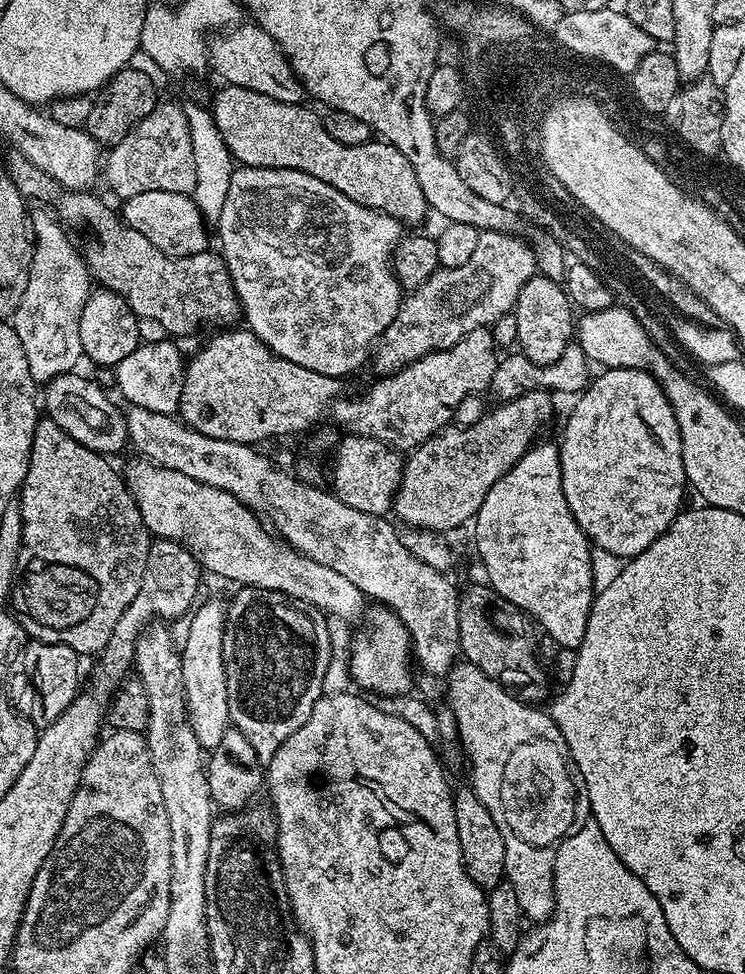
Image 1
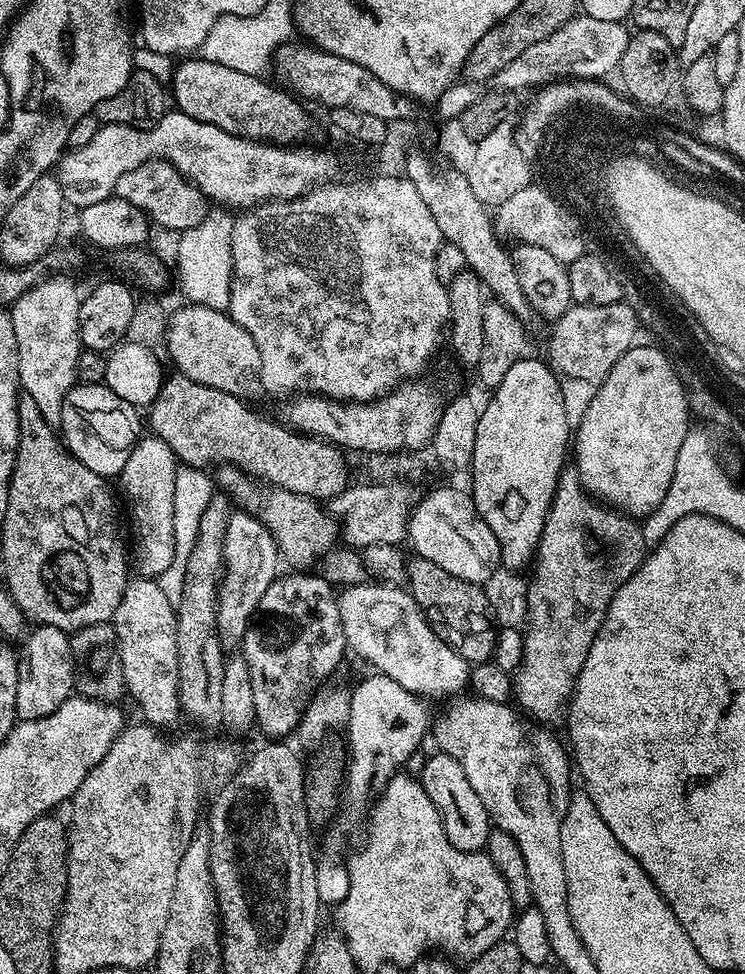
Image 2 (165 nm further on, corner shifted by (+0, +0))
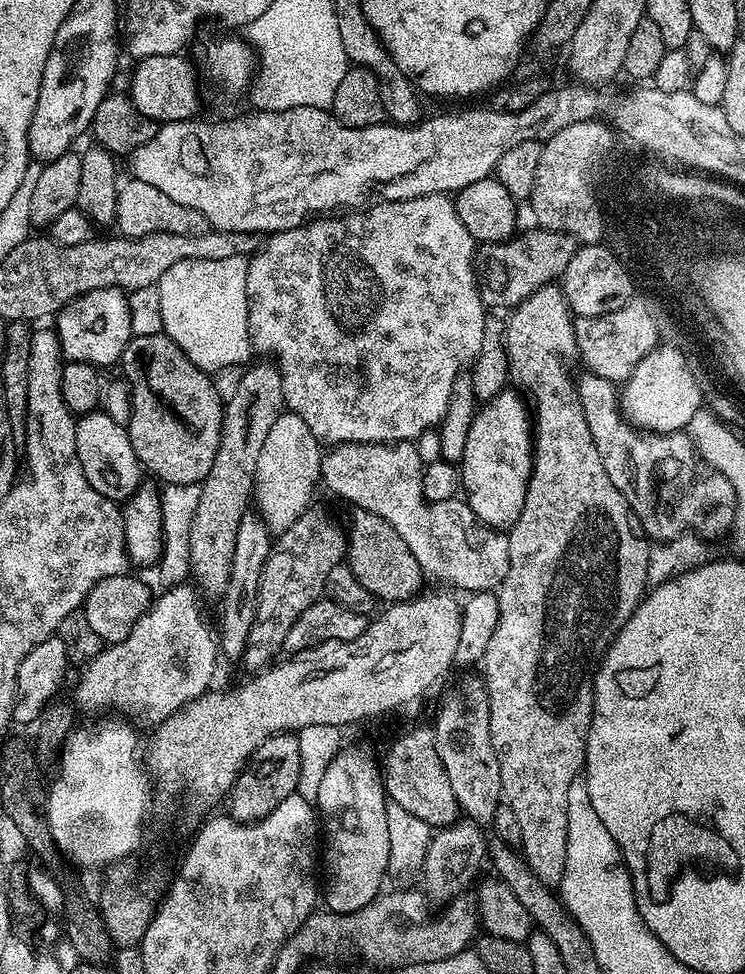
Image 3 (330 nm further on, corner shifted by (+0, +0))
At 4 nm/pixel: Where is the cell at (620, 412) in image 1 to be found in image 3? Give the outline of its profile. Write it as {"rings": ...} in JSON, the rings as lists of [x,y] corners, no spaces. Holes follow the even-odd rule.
{"rings":[[[658,346],[634,370],[632,377],[622,388],[622,410],[632,426],[646,432],[679,432],[687,429],[690,418],[701,411],[701,388],[695,374],[688,368],[686,358],[679,348]]]}

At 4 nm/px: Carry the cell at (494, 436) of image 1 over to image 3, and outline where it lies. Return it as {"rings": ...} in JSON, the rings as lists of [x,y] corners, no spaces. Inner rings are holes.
{"rings":[[[315,510],[303,512],[294,526],[275,537],[272,553],[262,570],[254,626],[250,626],[250,638],[242,657],[242,664],[249,668],[249,673],[264,671],[277,659],[276,651],[289,643],[288,635],[294,622],[325,595],[330,570],[345,556],[345,529]]]}

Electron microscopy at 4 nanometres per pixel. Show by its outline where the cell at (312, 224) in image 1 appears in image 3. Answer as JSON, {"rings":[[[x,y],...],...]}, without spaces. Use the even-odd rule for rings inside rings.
{"rings":[[[431,192],[429,196],[419,196],[409,200],[386,200],[383,202],[373,203],[363,210],[352,210],[347,214],[328,214],[323,218],[312,218],[307,222],[300,224],[296,228],[291,228],[285,232],[273,232],[267,237],[264,247],[256,253],[255,256],[248,260],[248,273],[246,274],[246,290],[248,291],[248,336],[252,339],[253,349],[257,353],[265,352],[265,357],[274,358],[274,363],[280,369],[282,386],[284,387],[284,402],[287,411],[298,414],[306,426],[310,426],[310,434],[319,440],[321,445],[335,446],[337,444],[402,444],[405,442],[415,442],[424,432],[433,431],[444,419],[446,408],[450,406],[450,396],[454,390],[454,382],[462,375],[462,370],[467,369],[476,362],[476,356],[482,350],[483,330],[486,321],[486,306],[480,297],[480,286],[476,278],[476,250],[478,242],[462,226],[462,218],[458,218],[458,210],[454,203],[453,197],[448,194]]]}

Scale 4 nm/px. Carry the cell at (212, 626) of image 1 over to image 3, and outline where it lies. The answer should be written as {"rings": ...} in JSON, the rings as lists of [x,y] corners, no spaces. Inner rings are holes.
{"rings":[[[283,411],[280,417],[270,426],[270,434],[266,434],[266,443],[262,446],[262,454],[258,454],[258,470],[254,489],[254,508],[266,522],[273,534],[285,532],[303,512],[309,511],[308,503],[316,492],[316,484],[321,483],[320,462],[322,445],[310,434],[310,426],[298,418],[298,414]]]}

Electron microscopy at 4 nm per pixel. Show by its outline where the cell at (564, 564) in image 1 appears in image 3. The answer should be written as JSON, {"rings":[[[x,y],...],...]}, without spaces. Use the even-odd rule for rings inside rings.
{"rings":[[[503,390],[477,411],[466,438],[466,450],[462,454],[459,469],[459,483],[462,485],[466,503],[472,507],[477,520],[497,530],[507,530],[518,522],[522,506],[526,502],[528,479],[532,473],[532,449],[534,447],[534,424],[530,419],[530,408],[524,405],[514,390]]]}

